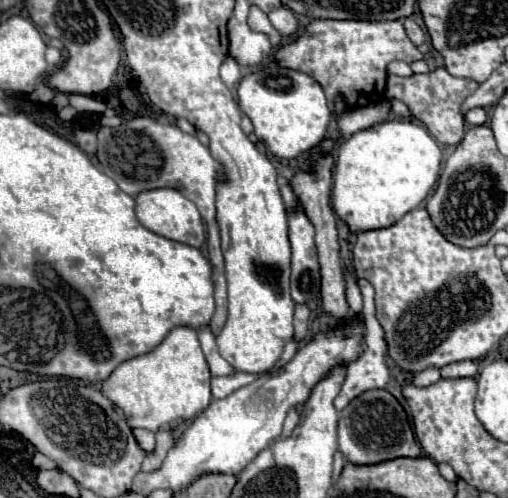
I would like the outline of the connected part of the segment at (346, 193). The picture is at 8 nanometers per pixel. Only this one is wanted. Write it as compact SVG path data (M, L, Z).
M389 119L363 129L349 139L345 139L337 149L337 161L333 169L333 209L335 215L345 221L353 235L373 229L385 229L395 225L405 213L419 207L429 191L433 189L441 171L441 149L437 141L427 133L419 121Z

